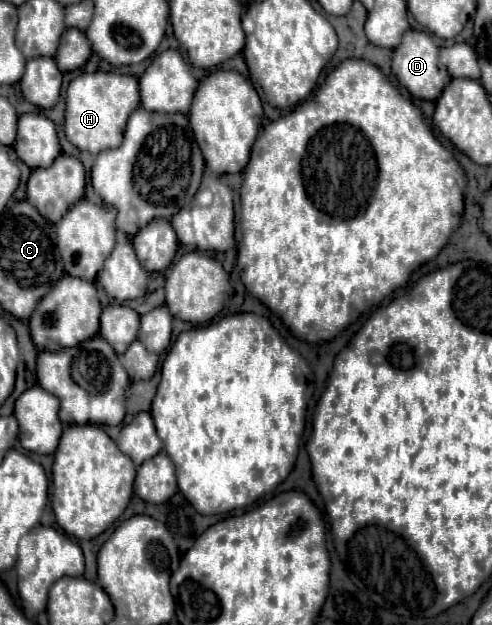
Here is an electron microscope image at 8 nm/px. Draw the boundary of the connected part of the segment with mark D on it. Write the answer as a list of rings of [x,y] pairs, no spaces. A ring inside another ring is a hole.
[[[409,29],[403,35],[401,45],[395,49],[393,53],[393,65],[391,71],[395,73],[397,81],[413,95],[419,99],[427,99],[427,101],[435,101],[443,87],[445,87],[445,77],[439,71],[439,47],[433,43],[431,35],[425,31],[415,31]]]

